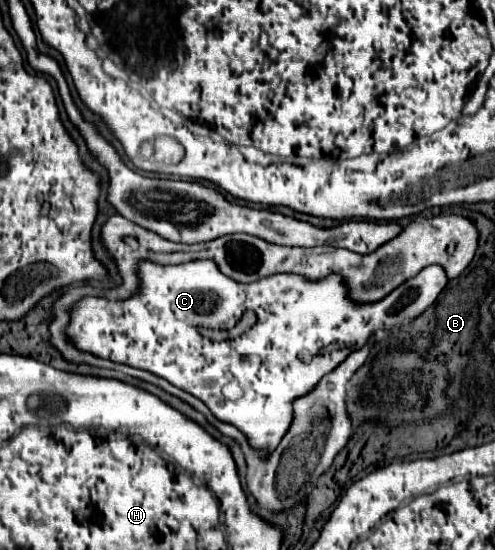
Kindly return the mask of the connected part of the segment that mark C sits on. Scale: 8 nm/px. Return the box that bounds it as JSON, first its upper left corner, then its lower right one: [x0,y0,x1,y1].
[65,259,447,453]

